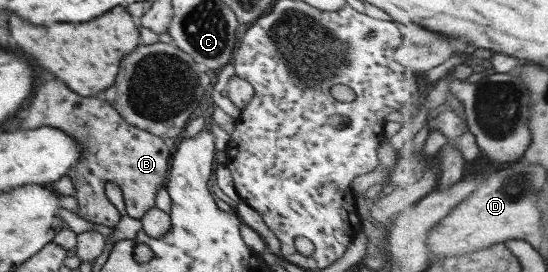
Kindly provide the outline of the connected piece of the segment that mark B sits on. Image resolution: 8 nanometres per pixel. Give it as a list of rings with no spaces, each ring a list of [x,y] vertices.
[[[40,81],[36,85],[32,101],[26,107],[26,117],[20,121],[20,129],[36,129],[44,125],[64,131],[82,147],[80,160],[66,172],[75,183],[74,197],[78,208],[74,213],[78,217],[111,228],[118,224],[122,215],[108,200],[104,192],[106,183],[120,187],[126,215],[132,219],[141,220],[155,207],[156,192],[166,185],[173,154],[162,138],[129,124],[102,97],[78,97],[58,81]]]

